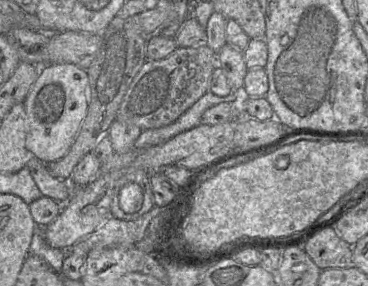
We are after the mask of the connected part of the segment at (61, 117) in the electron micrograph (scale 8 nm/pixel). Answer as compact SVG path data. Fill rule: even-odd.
M71 63L46 64L39 70L24 104L26 148L44 164L63 158L73 145L86 117L91 90L86 70Z

